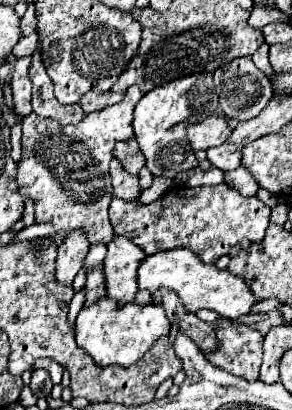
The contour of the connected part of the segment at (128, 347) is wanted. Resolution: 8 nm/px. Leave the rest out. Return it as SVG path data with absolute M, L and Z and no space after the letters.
M107 297L91 307L83 307L77 321L75 321L75 337L77 345L87 351L93 361L101 367L107 365L121 365L129 367L143 359L143 355L151 349L151 345L159 339L169 335L169 321L165 317L165 309L159 305L127 305L117 309Z

